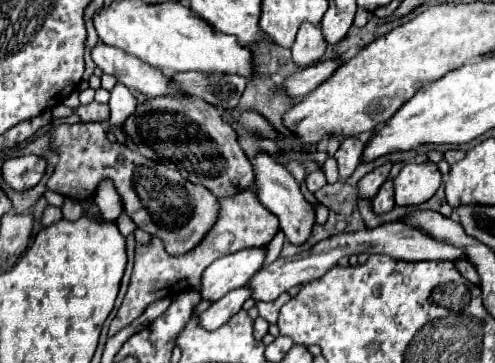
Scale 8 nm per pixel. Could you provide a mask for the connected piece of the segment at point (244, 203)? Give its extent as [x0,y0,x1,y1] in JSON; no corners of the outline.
[110,190,278,334]

